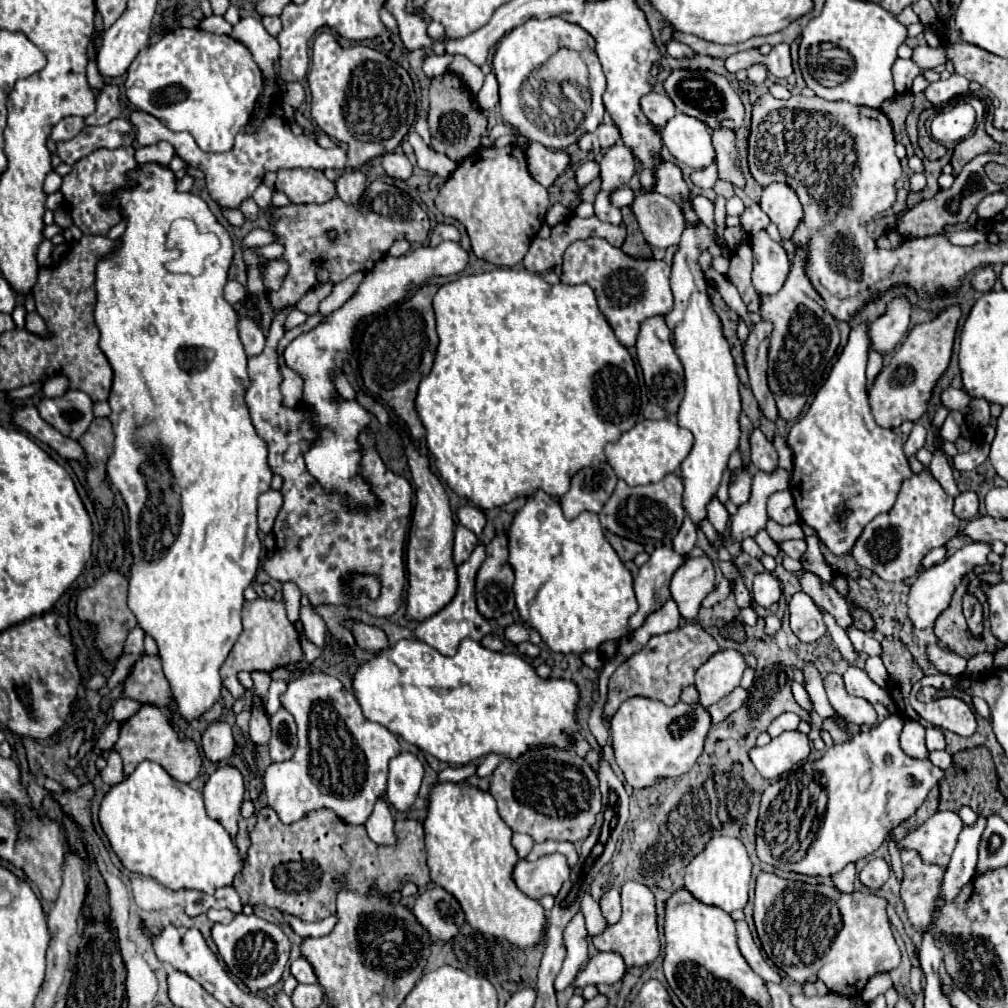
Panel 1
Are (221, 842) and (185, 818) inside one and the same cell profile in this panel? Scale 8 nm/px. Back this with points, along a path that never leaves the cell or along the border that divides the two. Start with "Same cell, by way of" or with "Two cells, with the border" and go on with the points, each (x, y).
Same cell, by way of (216, 833), (201, 829)

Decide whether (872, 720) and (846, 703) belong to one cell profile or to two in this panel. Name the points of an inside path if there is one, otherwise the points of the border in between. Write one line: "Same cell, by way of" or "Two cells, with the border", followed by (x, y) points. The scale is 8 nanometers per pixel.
Same cell, by way of (858, 714)

